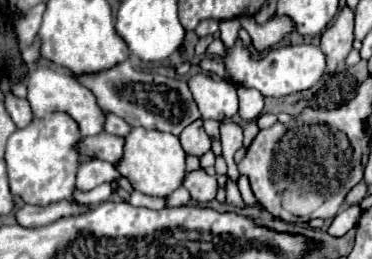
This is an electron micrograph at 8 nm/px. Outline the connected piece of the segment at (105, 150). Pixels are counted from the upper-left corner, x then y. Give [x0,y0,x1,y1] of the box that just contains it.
[79,133,123,165]

